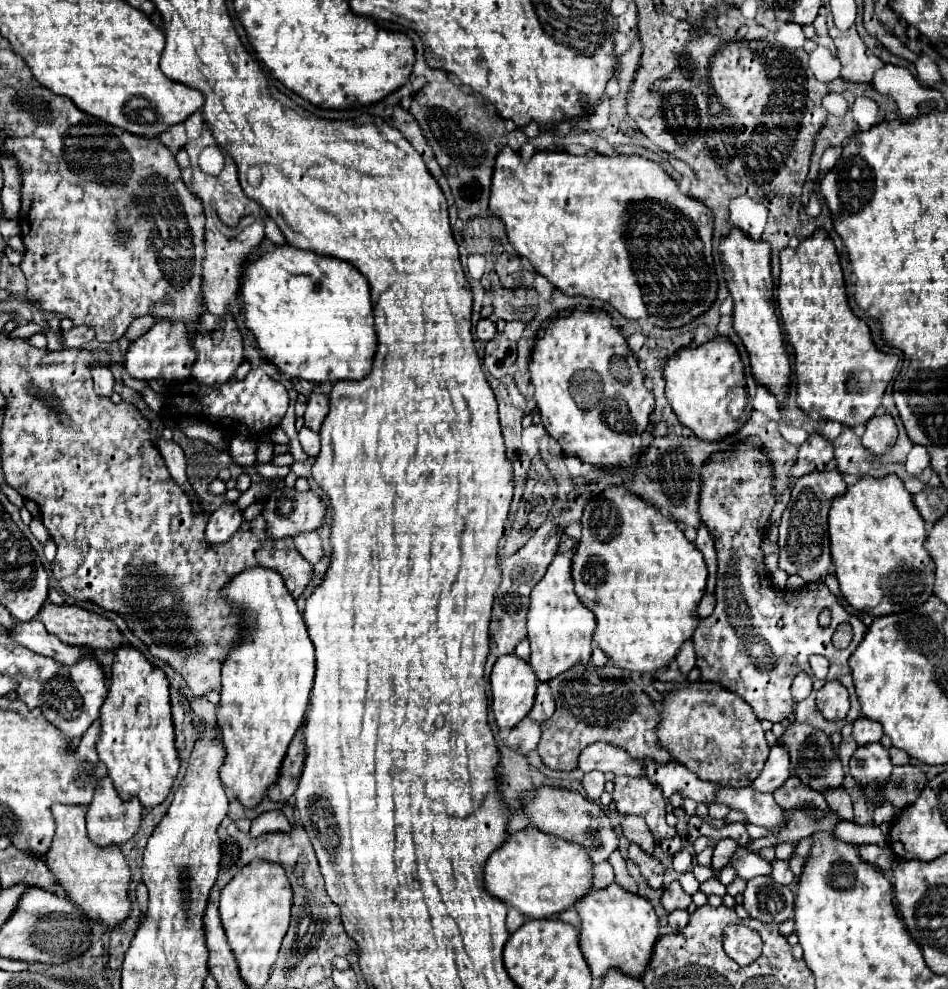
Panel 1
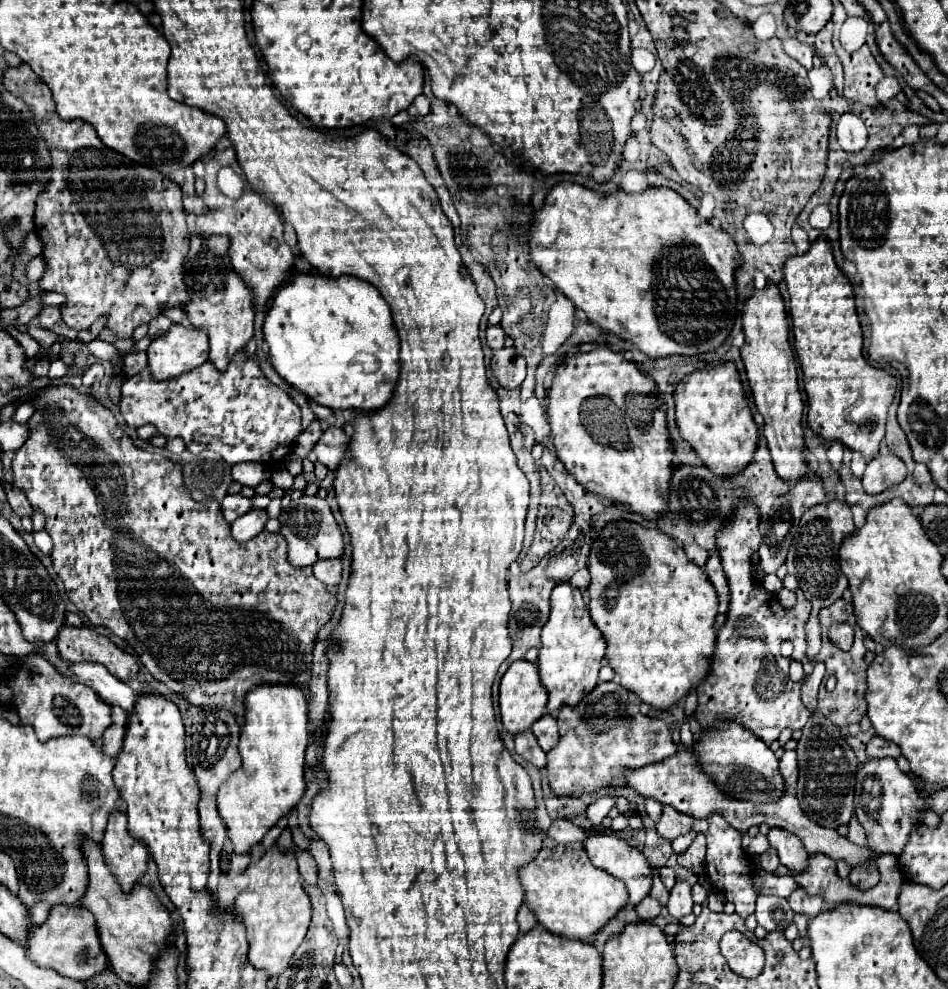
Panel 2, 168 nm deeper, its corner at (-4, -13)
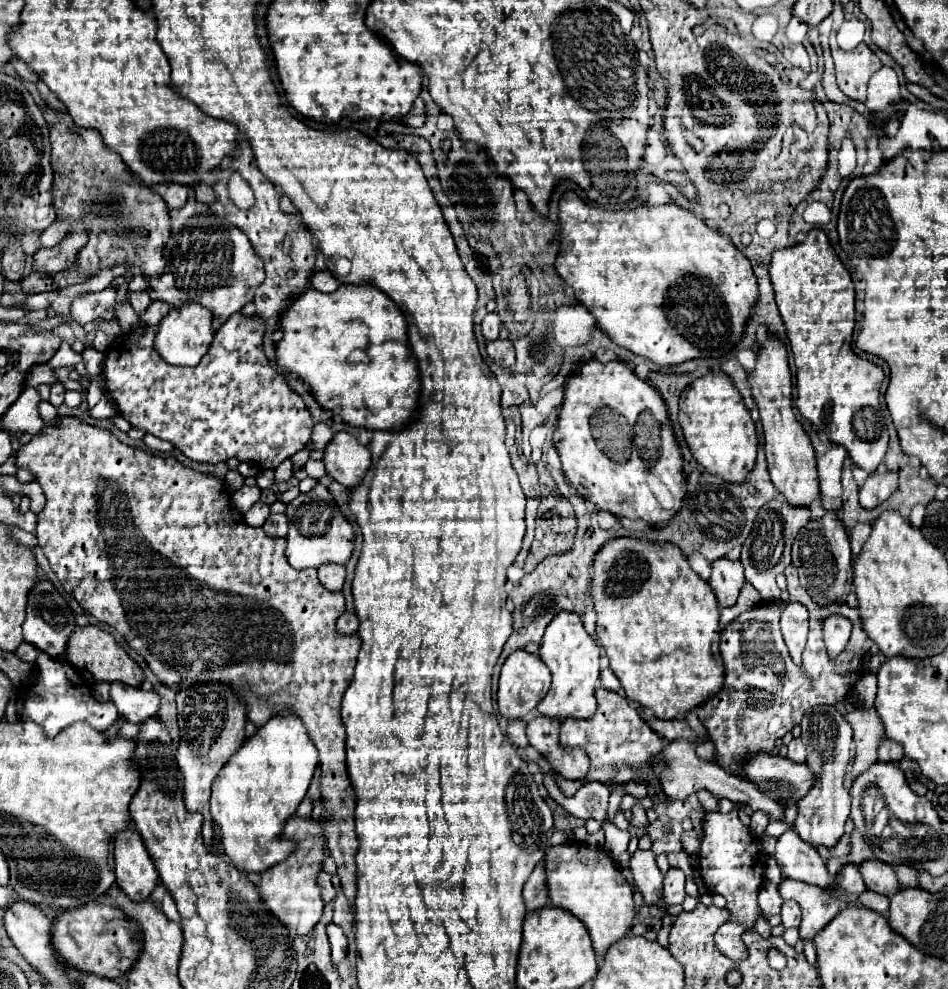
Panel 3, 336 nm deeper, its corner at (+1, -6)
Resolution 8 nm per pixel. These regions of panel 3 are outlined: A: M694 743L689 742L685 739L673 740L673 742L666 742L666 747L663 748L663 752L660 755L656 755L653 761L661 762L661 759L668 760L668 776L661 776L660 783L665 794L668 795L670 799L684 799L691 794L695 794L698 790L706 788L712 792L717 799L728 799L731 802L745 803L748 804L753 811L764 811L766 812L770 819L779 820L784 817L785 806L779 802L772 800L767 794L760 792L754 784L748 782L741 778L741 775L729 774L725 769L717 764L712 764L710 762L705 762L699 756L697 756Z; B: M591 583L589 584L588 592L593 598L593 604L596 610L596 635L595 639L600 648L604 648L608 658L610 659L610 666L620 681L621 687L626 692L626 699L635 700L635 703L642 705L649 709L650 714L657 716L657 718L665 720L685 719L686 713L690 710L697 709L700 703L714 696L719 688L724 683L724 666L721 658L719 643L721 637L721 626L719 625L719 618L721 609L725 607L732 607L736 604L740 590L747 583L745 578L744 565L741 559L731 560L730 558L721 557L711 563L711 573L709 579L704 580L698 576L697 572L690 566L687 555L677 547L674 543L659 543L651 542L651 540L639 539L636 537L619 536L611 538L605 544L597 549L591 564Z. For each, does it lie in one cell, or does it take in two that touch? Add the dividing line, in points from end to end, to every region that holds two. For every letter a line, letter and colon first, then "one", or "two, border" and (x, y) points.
A: one
B: two, border (708, 581), (708, 586), (715, 595), (720, 609)

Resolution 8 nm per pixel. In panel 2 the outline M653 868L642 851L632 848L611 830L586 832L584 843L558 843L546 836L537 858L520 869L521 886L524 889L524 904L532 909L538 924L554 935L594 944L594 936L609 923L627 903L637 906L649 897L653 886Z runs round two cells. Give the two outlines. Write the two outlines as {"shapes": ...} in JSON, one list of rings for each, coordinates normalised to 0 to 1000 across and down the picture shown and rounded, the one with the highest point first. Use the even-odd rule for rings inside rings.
{"shapes":[[[[632,839],[629,842],[620,840],[618,841],[618,848],[615,853],[617,861],[623,873],[626,873],[626,876],[659,892],[666,915],[675,915],[678,909],[685,907],[685,902],[687,902],[690,891],[690,876],[685,874],[684,868],[680,867],[677,860],[667,857],[658,848],[650,842],[645,841],[645,839]]],[[[576,845],[566,868],[549,879],[553,914],[561,919],[568,934],[584,945],[627,954],[627,946],[664,912],[658,891],[630,879],[614,851],[589,852]]]]}

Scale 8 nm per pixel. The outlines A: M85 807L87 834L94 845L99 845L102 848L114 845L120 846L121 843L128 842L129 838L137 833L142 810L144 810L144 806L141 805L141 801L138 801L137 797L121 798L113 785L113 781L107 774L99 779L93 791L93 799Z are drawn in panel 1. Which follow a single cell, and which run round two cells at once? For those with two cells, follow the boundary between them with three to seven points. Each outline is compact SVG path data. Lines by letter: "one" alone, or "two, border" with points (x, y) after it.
A: one

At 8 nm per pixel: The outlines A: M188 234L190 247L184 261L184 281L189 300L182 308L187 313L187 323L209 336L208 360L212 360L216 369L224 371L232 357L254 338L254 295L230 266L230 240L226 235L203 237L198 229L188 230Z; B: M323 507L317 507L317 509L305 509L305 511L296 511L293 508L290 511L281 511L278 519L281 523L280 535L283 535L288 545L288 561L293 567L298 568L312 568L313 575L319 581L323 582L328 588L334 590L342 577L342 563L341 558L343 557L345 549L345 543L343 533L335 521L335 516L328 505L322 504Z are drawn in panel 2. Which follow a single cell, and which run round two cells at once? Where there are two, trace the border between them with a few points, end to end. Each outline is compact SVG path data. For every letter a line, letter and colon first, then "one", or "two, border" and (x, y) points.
A: one
B: two, border (339, 560), (337, 558), (322, 558), (315, 562), (312, 567)

